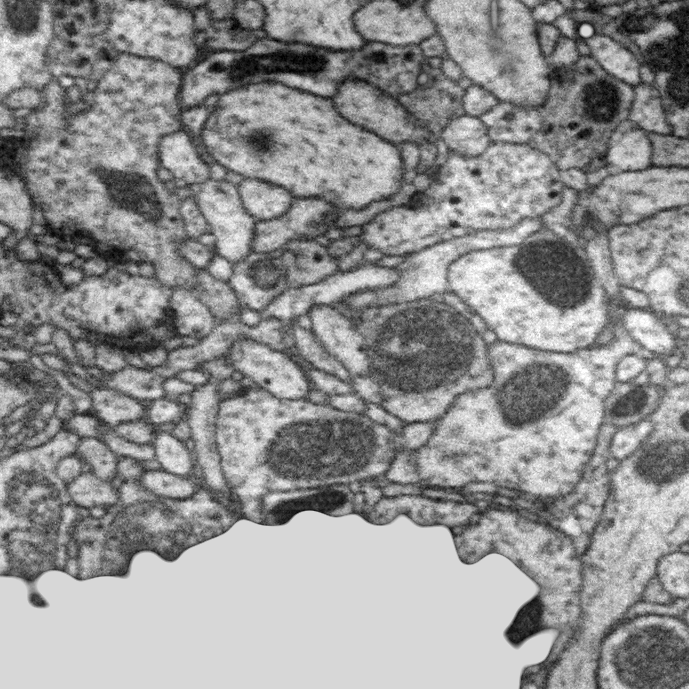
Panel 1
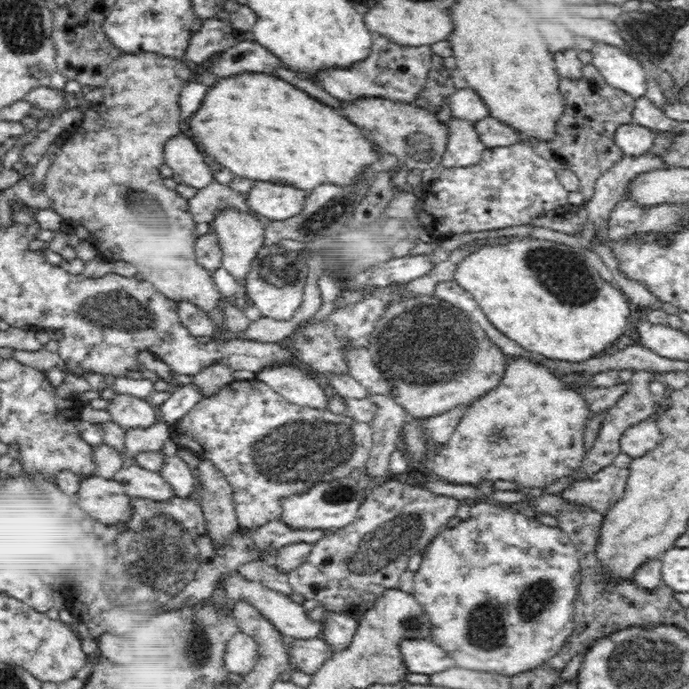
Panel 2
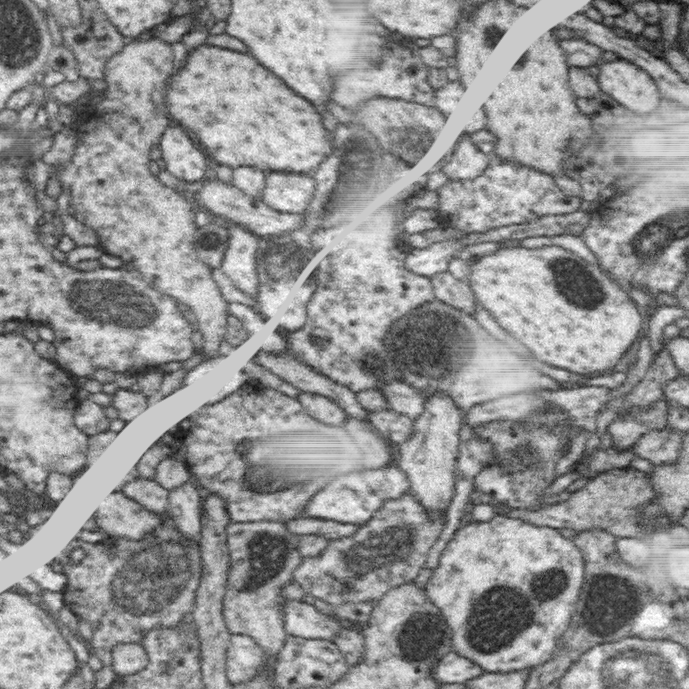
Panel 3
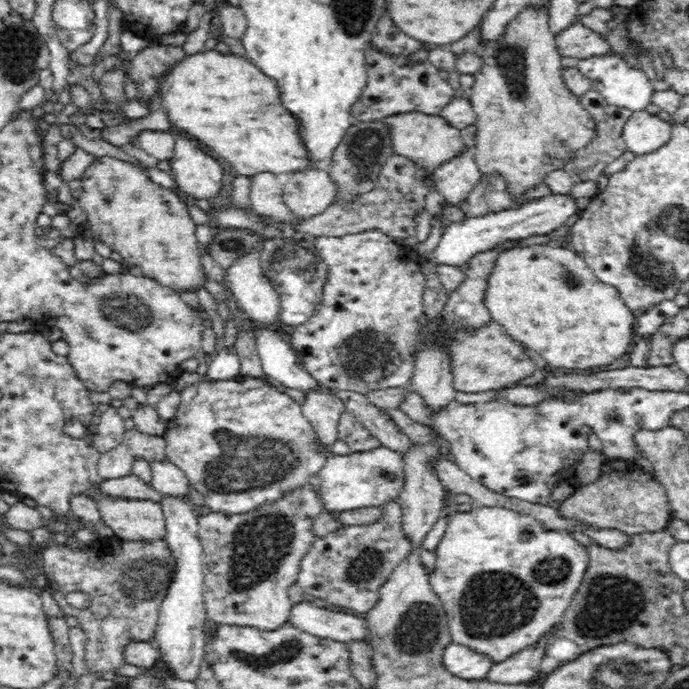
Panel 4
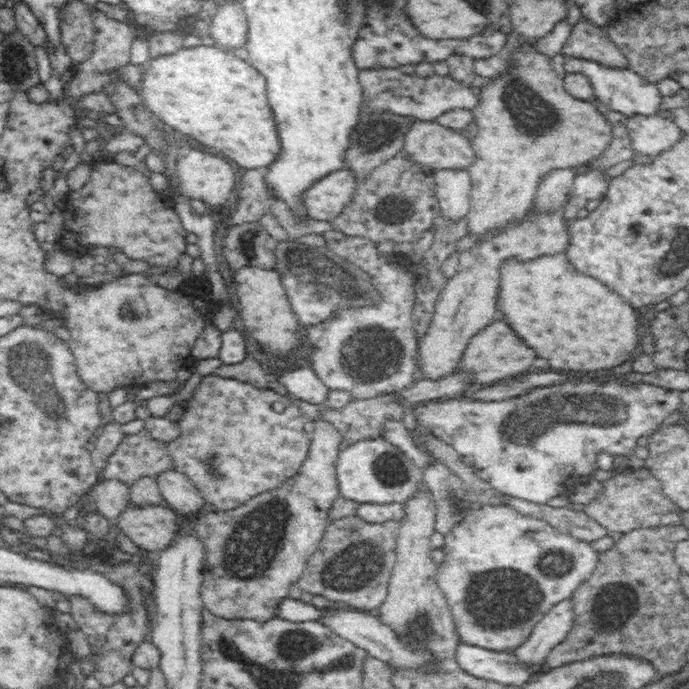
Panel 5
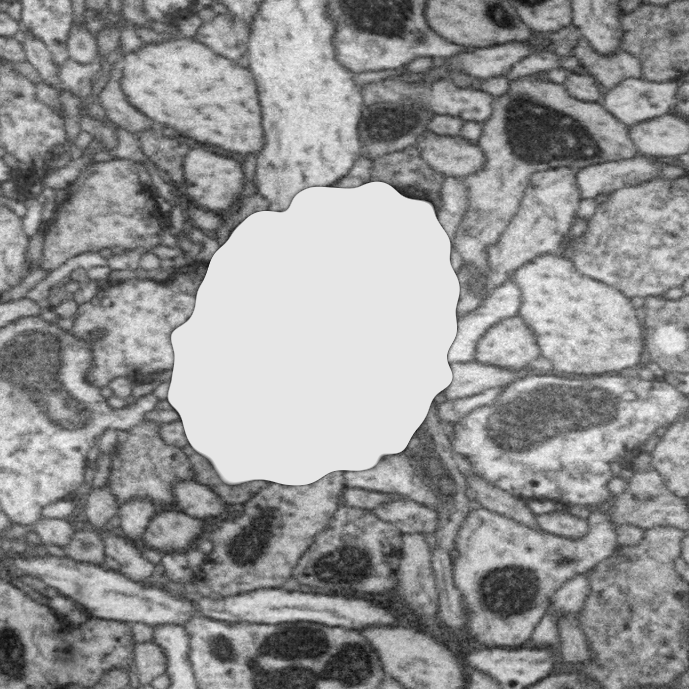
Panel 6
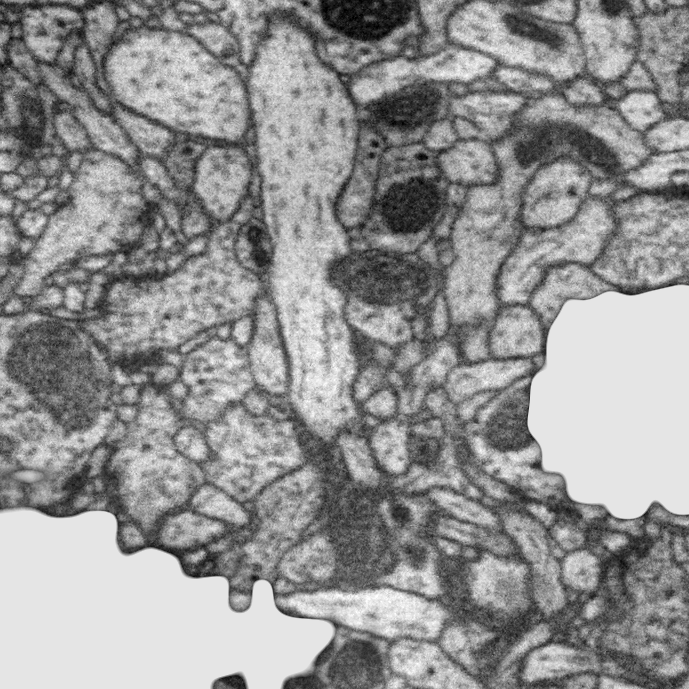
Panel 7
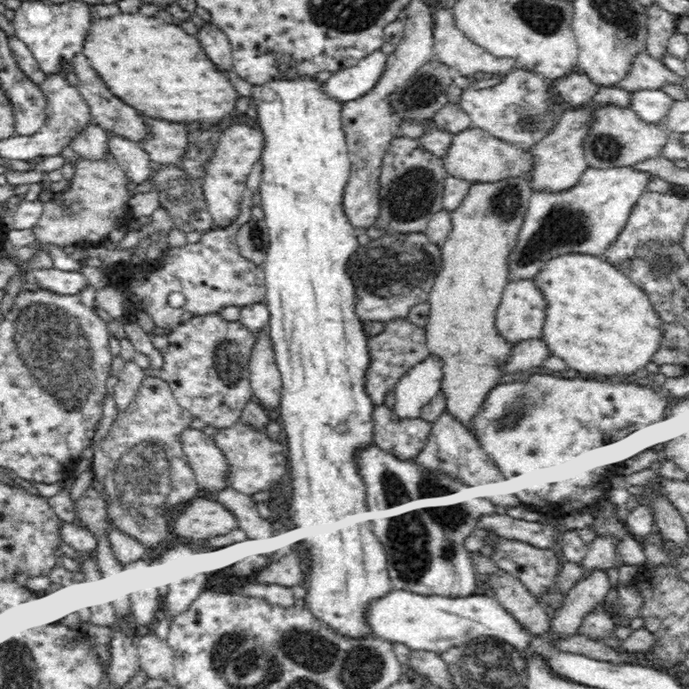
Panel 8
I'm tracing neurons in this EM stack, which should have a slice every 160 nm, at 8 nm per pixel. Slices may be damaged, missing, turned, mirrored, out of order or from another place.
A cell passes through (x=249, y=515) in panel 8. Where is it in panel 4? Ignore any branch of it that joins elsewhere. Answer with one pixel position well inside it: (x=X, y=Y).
(x=167, y=477)

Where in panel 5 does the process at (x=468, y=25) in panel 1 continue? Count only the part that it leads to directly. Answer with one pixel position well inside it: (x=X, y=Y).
(x=528, y=125)

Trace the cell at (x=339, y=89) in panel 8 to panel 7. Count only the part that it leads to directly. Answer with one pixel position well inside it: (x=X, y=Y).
(x=454, y=64)

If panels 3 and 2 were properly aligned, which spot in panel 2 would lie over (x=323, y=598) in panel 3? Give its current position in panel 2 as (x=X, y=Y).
(x=320, y=595)

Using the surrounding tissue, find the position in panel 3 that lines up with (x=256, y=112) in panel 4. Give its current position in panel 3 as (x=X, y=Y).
(x=242, y=98)

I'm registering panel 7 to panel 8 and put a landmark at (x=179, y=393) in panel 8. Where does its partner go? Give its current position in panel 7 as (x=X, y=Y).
(x=182, y=401)

